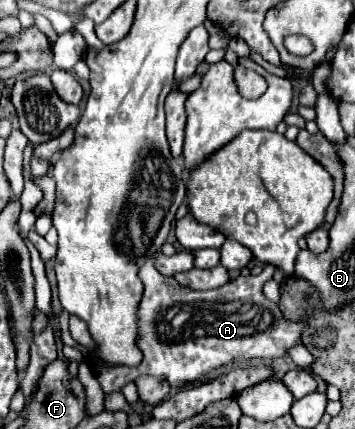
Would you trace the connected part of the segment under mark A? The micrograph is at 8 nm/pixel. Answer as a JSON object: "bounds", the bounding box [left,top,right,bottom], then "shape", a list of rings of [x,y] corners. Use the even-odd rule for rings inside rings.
{"bounds":[70,260,306,394],"shape":[[[148,260],[140,268],[140,280],[144,284],[144,294],[140,300],[138,308],[138,320],[140,320],[140,334],[136,338],[138,348],[142,350],[142,362],[138,366],[120,366],[120,368],[108,368],[108,364],[100,364],[96,360],[94,350],[96,344],[92,344],[92,336],[88,336],[88,326],[78,318],[70,316],[70,334],[72,338],[82,344],[86,350],[92,354],[92,364],[96,368],[96,378],[106,394],[110,392],[120,392],[128,382],[134,382],[138,376],[148,374],[148,376],[162,376],[170,382],[174,388],[184,388],[186,384],[194,380],[206,378],[206,374],[214,368],[220,368],[224,364],[236,362],[242,364],[252,358],[276,358],[284,356],[298,340],[302,334],[302,328],[306,324],[294,324],[288,322],[282,312],[278,310],[276,304],[272,304],[264,294],[262,286],[273,278],[277,268],[272,264],[266,264],[260,276],[238,276],[236,280],[230,280],[228,284],[220,286],[218,290],[208,290],[208,292],[194,292],[190,288],[180,286],[174,278],[162,276],[156,268],[154,262]],[[174,304],[196,304],[200,308],[200,320],[202,324],[194,322],[192,324],[192,334],[188,338],[182,338],[178,342],[162,342],[156,326],[164,318],[164,314],[174,306]],[[262,314],[270,314],[270,324],[262,324]]]}

